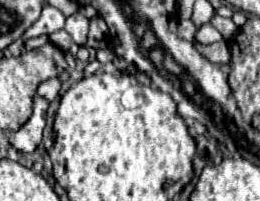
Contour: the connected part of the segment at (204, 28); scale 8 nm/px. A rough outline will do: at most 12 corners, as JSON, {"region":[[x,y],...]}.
{"region":[[205,23],[197,29],[195,41],[211,45],[221,41],[221,33]]}

